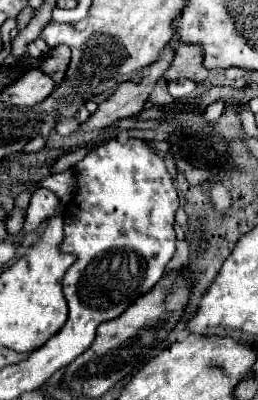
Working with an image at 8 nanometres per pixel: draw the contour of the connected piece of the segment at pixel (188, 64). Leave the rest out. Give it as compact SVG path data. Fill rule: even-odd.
M177 44L175 64L167 70L165 80L189 78L193 82L203 82L209 76L209 70L203 66L203 48L199 44Z

